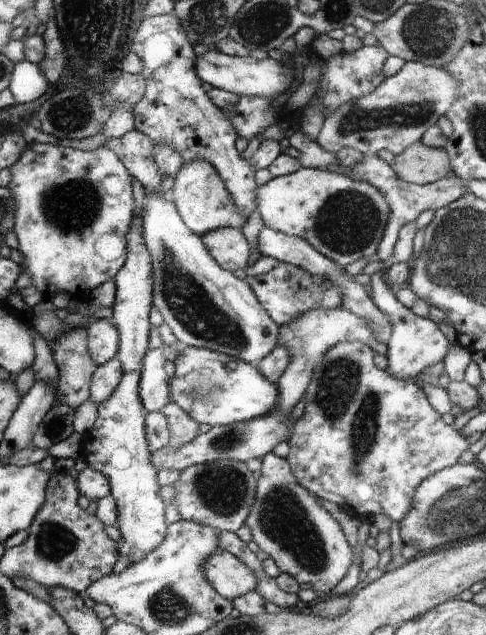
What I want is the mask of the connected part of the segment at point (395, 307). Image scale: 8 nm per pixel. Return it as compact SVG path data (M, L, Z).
M377 271L370 277L372 302L383 312L392 323L392 334L387 345L386 370L395 379L413 382L420 377L423 370L442 361L451 345L447 337L439 330L439 326L429 318L419 317L413 310L407 309L395 298L392 289L383 282L382 271Z

